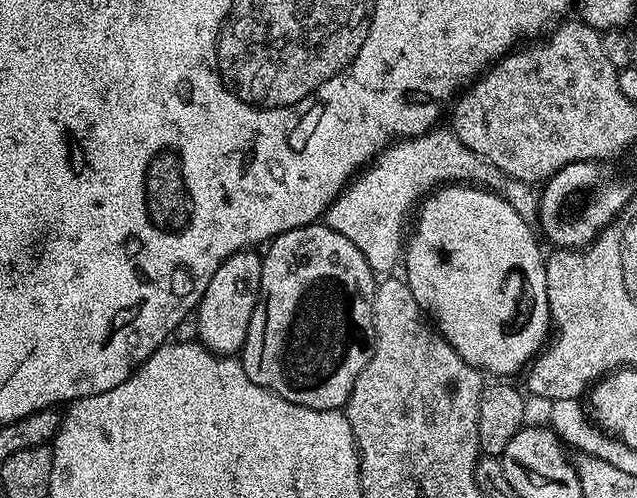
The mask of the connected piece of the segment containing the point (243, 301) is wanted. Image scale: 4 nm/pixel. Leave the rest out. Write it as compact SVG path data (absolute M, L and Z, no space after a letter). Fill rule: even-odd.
M244 250L234 252L232 256L225 258L225 262L221 262L221 266L217 266L217 274L209 278L209 286L197 309L200 336L198 339L203 347L219 356L234 357L242 353L249 322L259 301L262 265L263 257L258 251Z

